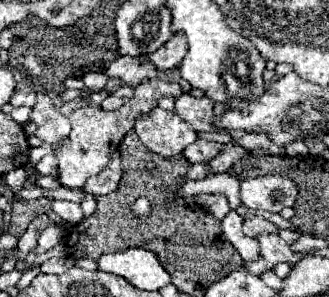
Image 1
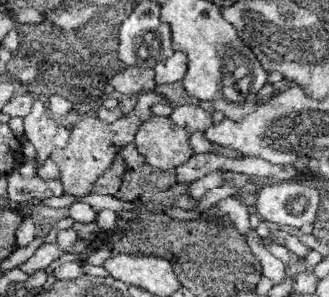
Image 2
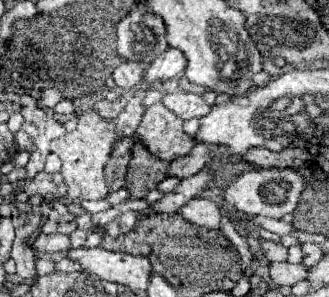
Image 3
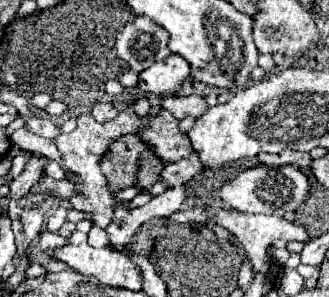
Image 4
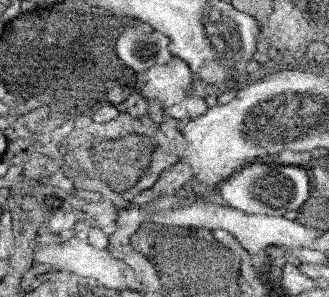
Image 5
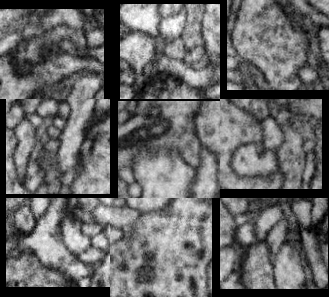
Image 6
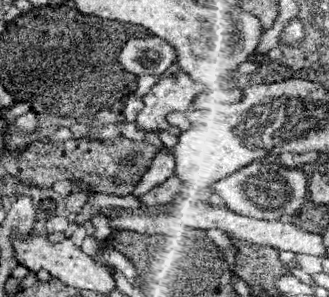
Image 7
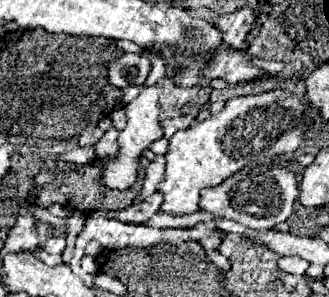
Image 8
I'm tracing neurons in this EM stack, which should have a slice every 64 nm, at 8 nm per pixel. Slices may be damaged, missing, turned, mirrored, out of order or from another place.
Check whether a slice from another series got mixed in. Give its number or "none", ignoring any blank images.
6

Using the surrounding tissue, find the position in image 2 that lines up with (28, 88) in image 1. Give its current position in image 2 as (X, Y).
(29, 94)

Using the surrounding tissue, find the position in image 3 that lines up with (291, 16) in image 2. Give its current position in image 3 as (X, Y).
(287, 1)

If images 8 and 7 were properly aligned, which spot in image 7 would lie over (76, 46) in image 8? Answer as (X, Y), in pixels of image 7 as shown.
(101, 29)

